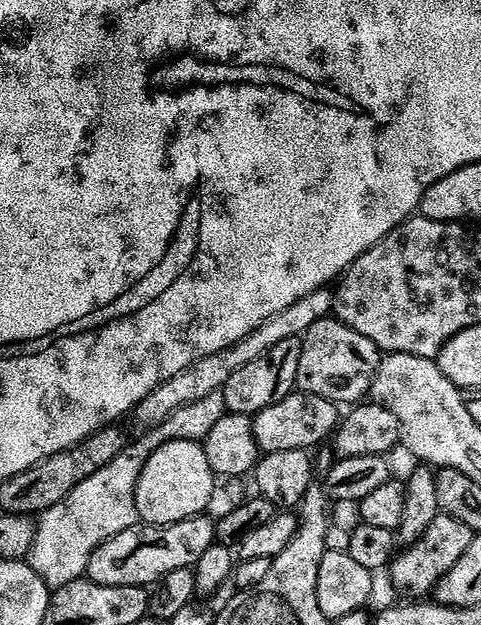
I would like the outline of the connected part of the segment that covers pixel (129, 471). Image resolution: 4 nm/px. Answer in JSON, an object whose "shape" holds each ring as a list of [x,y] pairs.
{"shape":[[[223,391],[211,392],[196,402],[183,404],[174,414],[157,428],[141,431],[136,441],[125,443],[124,449],[117,454],[110,466],[102,466],[98,474],[90,474],[86,482],[74,486],[58,506],[50,506],[50,510],[39,513],[36,520],[34,546],[29,550],[26,563],[48,585],[55,590],[70,582],[81,579],[90,566],[92,552],[102,546],[114,534],[122,534],[122,530],[130,530],[141,523],[136,501],[138,478],[154,450],[170,440],[195,440],[203,442],[216,423],[228,414],[226,398]]]}

